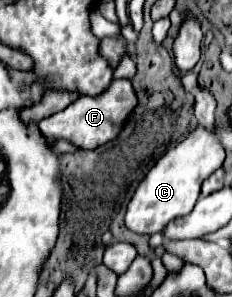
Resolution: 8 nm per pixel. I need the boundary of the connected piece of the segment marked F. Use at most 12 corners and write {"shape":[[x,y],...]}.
{"shape":[[130,80],[80,96],[38,126],[96,150],[126,126],[138,98]]}

